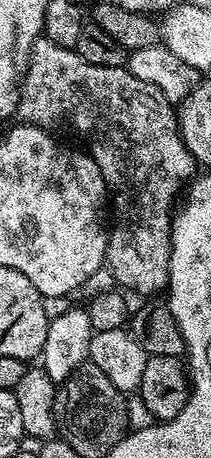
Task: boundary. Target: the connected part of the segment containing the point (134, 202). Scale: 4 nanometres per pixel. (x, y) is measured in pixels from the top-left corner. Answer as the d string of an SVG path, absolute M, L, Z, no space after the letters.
M42 36L34 42L19 82L17 114L22 123L40 126L50 132L66 130L85 141L84 149L93 157L95 164L99 164L106 187L111 188L113 214L117 217L113 230L111 226L108 231L105 244L107 269L120 287L127 286L137 294L153 294L160 286L162 289L169 278L169 205L181 182L183 186L195 174L193 154L185 147L177 130L174 107L162 98L154 86L135 80L125 66L99 68L99 64L87 64L87 60L77 55L76 49L60 46Z

